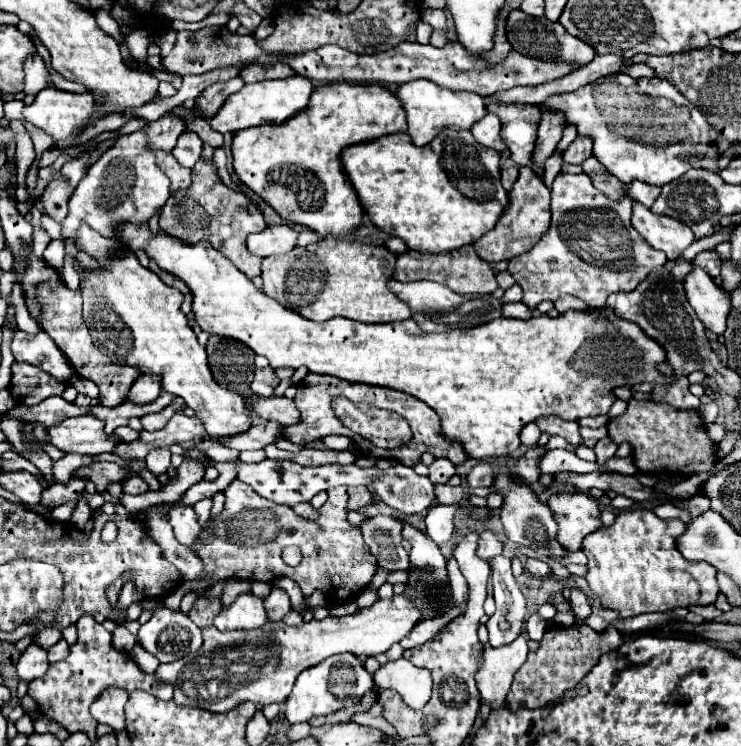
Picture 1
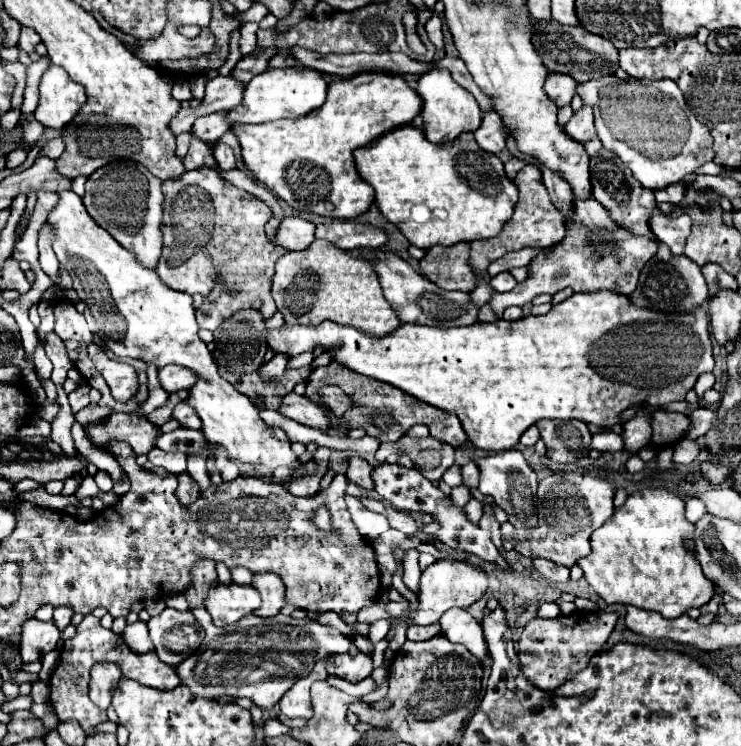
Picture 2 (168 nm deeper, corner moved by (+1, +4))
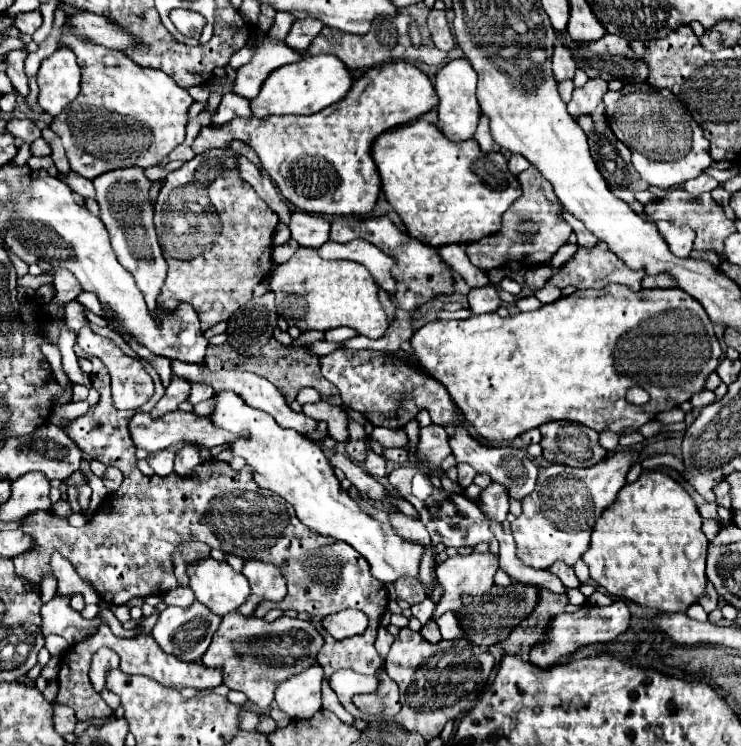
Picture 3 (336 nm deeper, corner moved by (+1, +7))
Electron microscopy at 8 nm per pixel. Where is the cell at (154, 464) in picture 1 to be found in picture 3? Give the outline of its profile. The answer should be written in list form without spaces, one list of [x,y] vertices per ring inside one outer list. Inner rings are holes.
[[[164,448],[164,450],[158,450],[156,454],[150,454],[146,460],[158,476],[168,476],[170,472],[174,472],[174,456],[176,454],[172,450]]]

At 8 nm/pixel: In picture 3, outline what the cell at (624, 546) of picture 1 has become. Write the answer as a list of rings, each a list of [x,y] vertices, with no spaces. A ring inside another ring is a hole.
[[[648,472],[634,484],[620,490],[616,502],[602,512],[592,530],[592,542],[582,560],[590,568],[590,578],[610,596],[628,598],[640,606],[650,606],[662,612],[686,612],[706,590],[706,546],[708,538],[700,530],[702,516],[696,510],[690,494],[668,474]]]

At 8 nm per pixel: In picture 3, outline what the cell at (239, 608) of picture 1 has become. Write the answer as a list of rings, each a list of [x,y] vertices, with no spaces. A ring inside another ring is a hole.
[[[202,558],[188,568],[190,588],[196,600],[208,606],[212,614],[230,614],[242,606],[250,596],[248,580],[234,572],[226,562],[214,558]]]

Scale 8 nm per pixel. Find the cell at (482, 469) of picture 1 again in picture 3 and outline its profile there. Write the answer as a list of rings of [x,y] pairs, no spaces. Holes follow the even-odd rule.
[[[458,464],[458,484],[460,484],[462,488],[468,488],[474,478],[476,478],[476,470],[472,470],[472,466],[468,466],[468,464]]]

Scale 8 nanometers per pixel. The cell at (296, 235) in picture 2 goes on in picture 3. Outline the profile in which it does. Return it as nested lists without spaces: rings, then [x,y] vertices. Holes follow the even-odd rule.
[[[294,212],[290,218],[290,232],[300,246],[320,248],[324,242],[328,242],[330,222],[322,216]]]

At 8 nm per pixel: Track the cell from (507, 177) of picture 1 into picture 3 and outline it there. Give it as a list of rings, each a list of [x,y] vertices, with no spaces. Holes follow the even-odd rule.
[[[516,154],[516,156],[512,156],[510,160],[508,160],[508,170],[510,170],[510,174],[514,174],[514,176],[518,176],[522,170],[526,170],[530,166],[530,162],[524,158],[524,156],[520,156],[520,154]]]

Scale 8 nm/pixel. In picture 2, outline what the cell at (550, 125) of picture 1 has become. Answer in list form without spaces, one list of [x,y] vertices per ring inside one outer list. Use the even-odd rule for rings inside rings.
[[[550,71],[548,79],[544,83],[544,91],[548,95],[552,95],[552,99],[556,101],[558,107],[562,107],[562,105],[568,105],[572,101],[572,97],[576,93],[576,81],[570,75]]]

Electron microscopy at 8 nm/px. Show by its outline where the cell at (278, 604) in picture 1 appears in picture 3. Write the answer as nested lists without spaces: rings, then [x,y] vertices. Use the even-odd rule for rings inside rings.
[[[246,560],[242,574],[248,578],[252,594],[250,594],[248,602],[244,602],[238,608],[240,614],[250,616],[256,612],[260,602],[264,602],[264,600],[278,602],[286,596],[286,580],[276,566],[260,562],[260,560]]]

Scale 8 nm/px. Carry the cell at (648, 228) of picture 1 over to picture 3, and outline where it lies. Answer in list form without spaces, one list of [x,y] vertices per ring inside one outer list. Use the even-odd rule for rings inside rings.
[[[656,222],[658,232],[666,238],[670,252],[684,258],[690,256],[692,252],[692,242],[694,242],[694,230],[688,226],[676,226],[672,222]]]

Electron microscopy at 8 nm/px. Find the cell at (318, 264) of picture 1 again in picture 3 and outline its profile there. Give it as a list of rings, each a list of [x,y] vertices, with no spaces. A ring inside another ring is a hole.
[[[298,248],[296,254],[284,262],[278,264],[276,270],[270,276],[270,290],[276,294],[276,310],[278,316],[282,316],[290,326],[298,326],[302,332],[304,330],[320,330],[326,332],[330,328],[338,326],[350,326],[358,334],[368,336],[368,338],[382,338],[388,330],[388,316],[382,308],[382,302],[378,300],[378,286],[372,274],[348,260],[324,260],[318,256],[318,250],[308,250],[308,248]]]

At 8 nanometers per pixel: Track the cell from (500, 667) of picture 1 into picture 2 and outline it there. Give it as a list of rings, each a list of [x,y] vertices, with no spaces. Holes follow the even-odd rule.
[[[450,609],[440,617],[442,635],[448,637],[452,643],[464,643],[480,661],[488,655],[486,641],[482,635],[480,623],[464,609]]]

